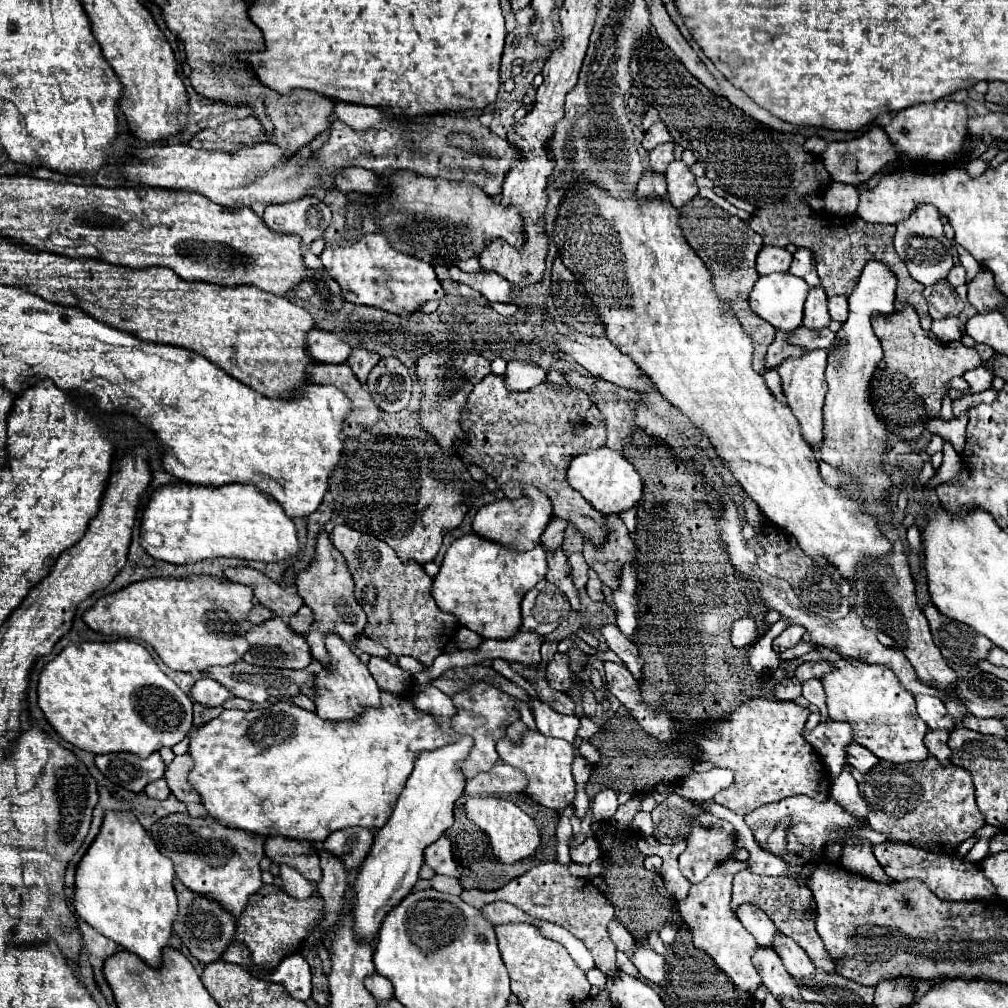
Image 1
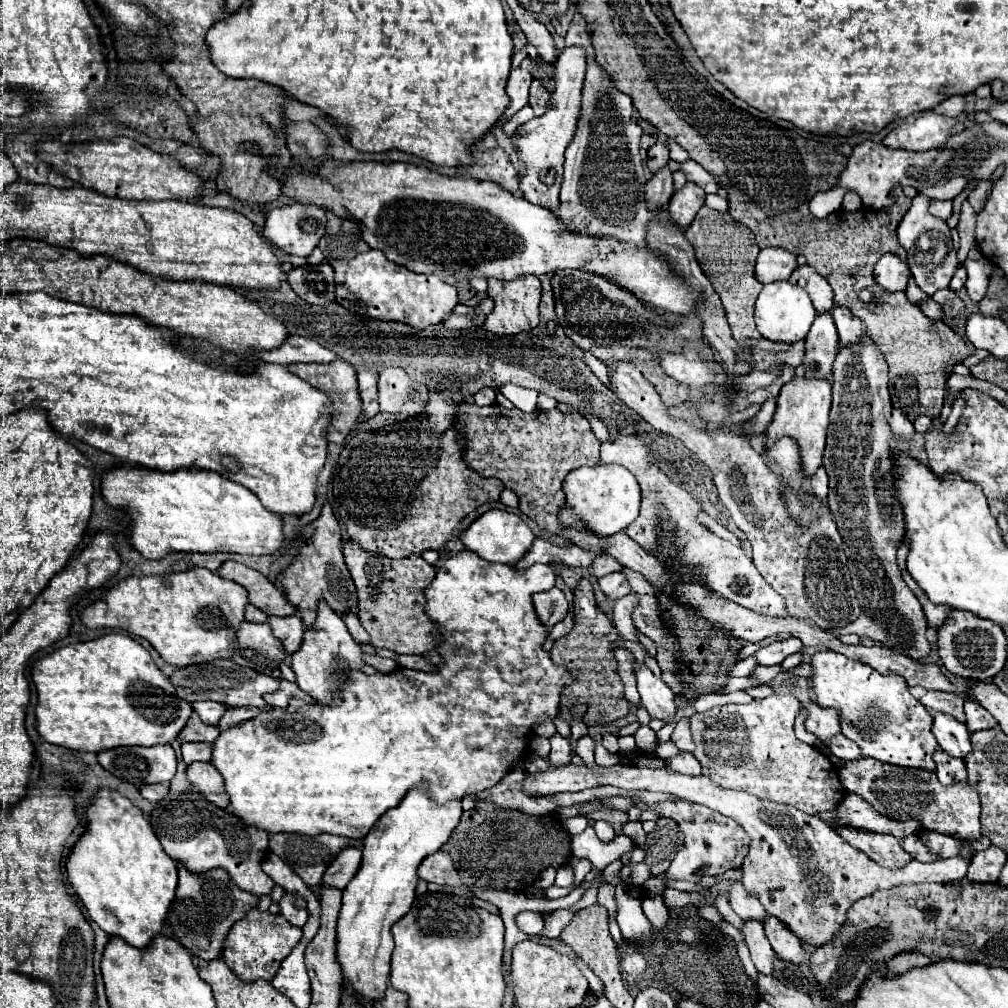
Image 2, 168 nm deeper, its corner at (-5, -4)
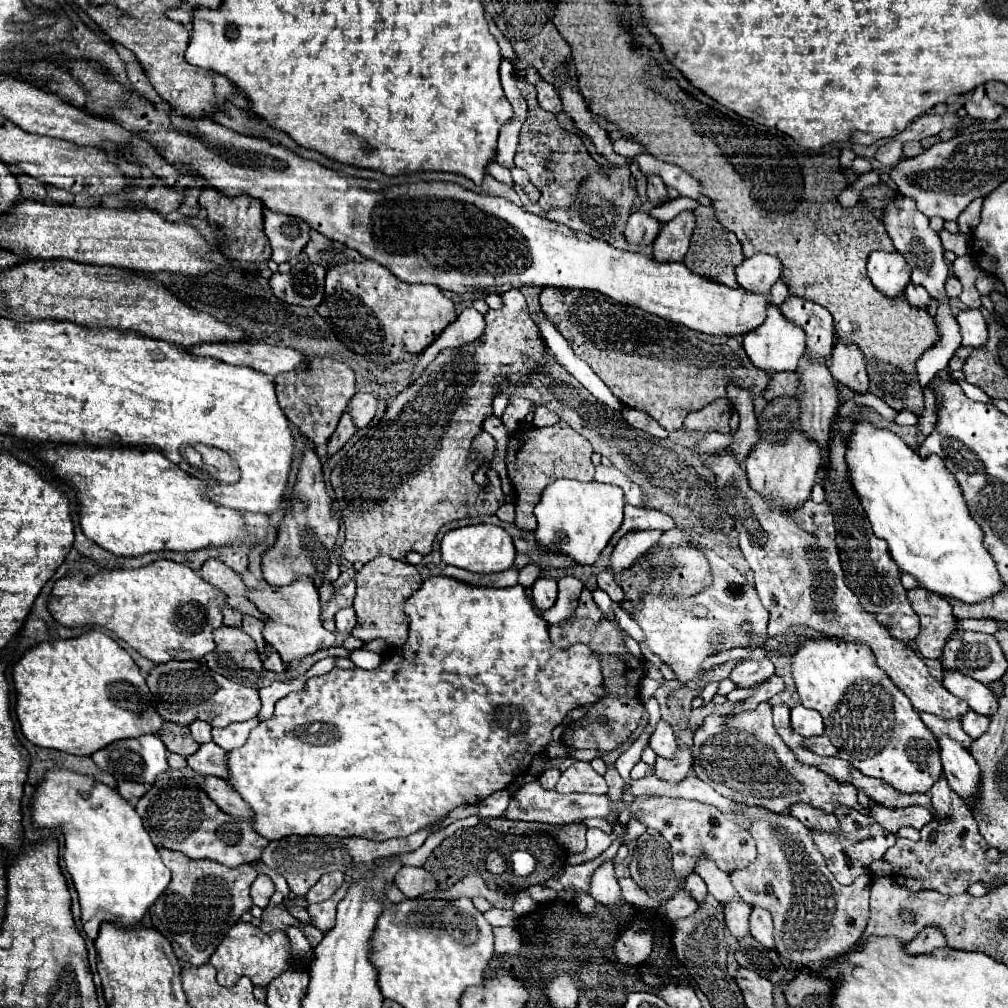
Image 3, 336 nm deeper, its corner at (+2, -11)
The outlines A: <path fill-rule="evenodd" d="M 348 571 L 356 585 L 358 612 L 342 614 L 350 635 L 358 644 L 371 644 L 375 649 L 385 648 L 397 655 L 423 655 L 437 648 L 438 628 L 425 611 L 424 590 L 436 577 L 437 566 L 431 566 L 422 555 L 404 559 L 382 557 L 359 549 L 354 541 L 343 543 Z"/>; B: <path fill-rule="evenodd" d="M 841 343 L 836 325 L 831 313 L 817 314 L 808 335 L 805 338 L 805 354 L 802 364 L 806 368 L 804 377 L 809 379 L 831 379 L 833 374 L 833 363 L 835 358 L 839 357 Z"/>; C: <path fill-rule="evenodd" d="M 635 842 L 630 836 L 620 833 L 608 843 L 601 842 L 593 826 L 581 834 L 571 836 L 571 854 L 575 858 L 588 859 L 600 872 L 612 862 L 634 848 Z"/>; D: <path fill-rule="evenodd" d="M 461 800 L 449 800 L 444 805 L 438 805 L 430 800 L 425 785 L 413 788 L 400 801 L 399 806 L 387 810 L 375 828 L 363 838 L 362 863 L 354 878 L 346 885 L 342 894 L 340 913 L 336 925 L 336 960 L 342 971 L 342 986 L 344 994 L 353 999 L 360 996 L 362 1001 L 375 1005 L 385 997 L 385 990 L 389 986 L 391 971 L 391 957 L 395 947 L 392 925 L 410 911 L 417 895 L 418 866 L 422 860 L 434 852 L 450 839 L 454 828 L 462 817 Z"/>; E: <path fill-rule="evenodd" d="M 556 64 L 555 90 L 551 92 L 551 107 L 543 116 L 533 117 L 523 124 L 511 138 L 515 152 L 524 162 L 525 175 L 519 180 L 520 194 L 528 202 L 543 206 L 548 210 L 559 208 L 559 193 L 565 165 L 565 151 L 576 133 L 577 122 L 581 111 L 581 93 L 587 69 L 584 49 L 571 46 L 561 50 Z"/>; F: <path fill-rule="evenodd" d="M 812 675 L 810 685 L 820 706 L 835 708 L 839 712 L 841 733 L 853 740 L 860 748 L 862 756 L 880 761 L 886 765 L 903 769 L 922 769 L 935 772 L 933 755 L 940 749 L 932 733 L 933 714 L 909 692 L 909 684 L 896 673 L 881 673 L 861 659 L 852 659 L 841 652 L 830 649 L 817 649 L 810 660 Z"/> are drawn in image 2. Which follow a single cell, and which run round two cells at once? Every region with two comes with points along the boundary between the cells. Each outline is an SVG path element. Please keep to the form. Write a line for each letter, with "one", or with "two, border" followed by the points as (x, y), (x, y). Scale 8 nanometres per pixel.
A: two, border (357, 613), (357, 618), (368, 634), (369, 643)
B: one
C: one
D: one
E: one
F: one

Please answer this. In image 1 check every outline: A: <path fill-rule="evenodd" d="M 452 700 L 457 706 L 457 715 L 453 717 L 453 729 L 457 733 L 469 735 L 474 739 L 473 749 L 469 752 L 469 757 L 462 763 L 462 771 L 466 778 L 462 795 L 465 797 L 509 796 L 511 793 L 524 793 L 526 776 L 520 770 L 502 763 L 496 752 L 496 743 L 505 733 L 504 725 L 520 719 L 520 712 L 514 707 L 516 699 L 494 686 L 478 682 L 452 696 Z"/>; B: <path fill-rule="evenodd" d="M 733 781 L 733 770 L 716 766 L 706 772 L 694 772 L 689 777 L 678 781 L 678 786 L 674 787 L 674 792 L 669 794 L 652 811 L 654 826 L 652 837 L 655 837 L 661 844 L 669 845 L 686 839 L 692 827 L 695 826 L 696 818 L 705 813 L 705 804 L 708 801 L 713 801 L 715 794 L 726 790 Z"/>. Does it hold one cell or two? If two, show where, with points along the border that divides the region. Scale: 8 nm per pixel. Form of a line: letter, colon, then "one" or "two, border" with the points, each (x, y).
A: two, border (499, 761), (488, 770), (481, 770), (466, 779)
B: two, border (674, 791), (689, 799), (704, 804)

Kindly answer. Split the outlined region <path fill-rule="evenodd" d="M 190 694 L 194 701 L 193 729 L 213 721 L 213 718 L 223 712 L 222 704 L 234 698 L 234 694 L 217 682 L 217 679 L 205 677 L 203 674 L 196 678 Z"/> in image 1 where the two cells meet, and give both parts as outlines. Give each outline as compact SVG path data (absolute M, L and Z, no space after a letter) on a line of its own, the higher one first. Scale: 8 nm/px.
M203 674L196 678L190 694L192 701L207 707L222 706L226 700L234 698L234 694L217 682L217 679L205 677Z
M194 702L194 721L193 729L198 728L209 721L213 721L213 718L219 716L223 712L222 706L207 707L198 702Z

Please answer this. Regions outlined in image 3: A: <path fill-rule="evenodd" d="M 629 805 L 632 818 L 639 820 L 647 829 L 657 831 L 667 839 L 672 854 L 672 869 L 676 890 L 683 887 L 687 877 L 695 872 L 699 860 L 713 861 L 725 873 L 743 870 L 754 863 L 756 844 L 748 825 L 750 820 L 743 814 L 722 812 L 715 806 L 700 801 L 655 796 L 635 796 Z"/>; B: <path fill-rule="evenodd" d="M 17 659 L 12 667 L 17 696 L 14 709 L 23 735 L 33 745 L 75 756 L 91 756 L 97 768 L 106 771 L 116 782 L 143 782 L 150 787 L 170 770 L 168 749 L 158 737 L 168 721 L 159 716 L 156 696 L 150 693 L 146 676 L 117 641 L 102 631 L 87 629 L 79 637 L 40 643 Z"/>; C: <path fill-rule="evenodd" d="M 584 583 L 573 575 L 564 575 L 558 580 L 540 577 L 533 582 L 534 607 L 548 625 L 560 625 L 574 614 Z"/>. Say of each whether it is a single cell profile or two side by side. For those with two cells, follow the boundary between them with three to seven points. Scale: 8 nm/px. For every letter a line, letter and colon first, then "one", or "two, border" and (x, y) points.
A: one
B: two, border (157, 735), (148, 734), (117, 740), (100, 748), (91, 756)
C: two, border (557, 580), (557, 594), (554, 605), (540, 612)

